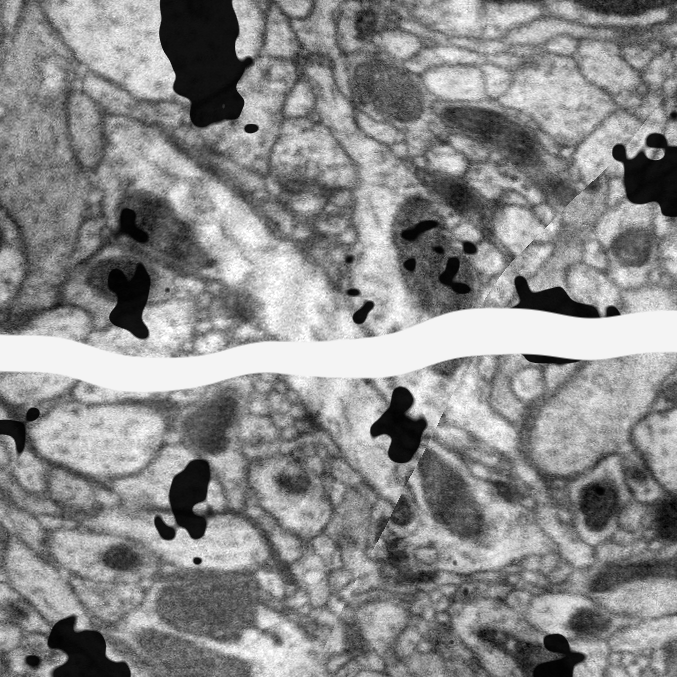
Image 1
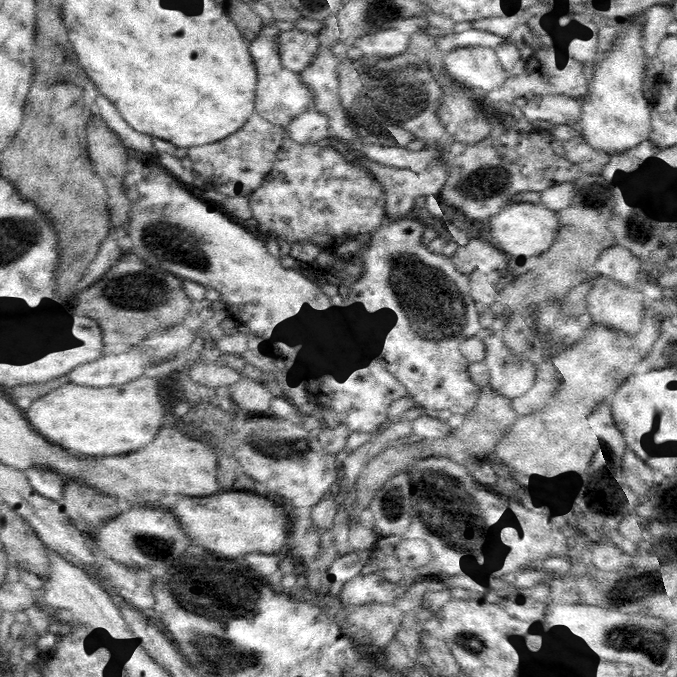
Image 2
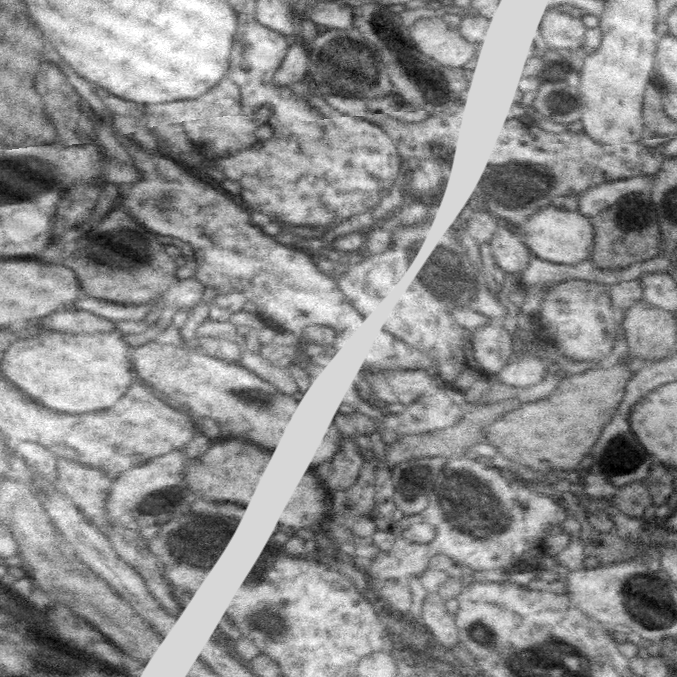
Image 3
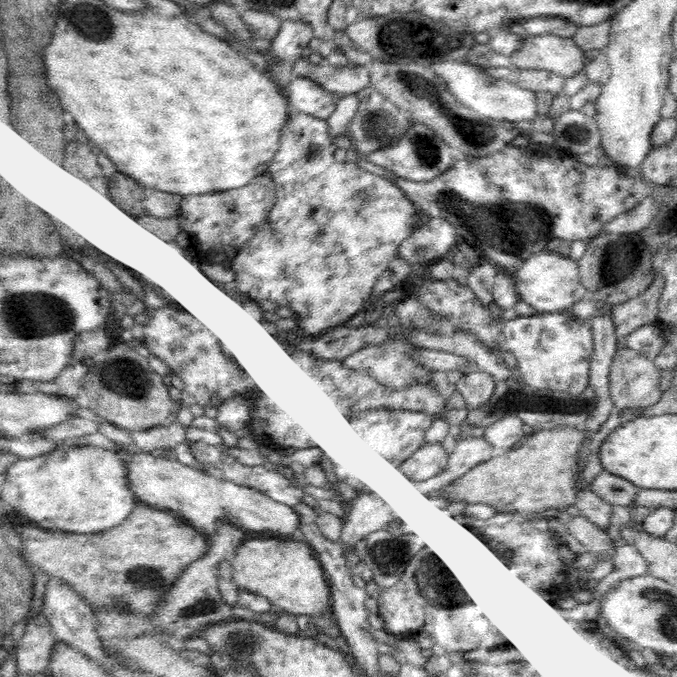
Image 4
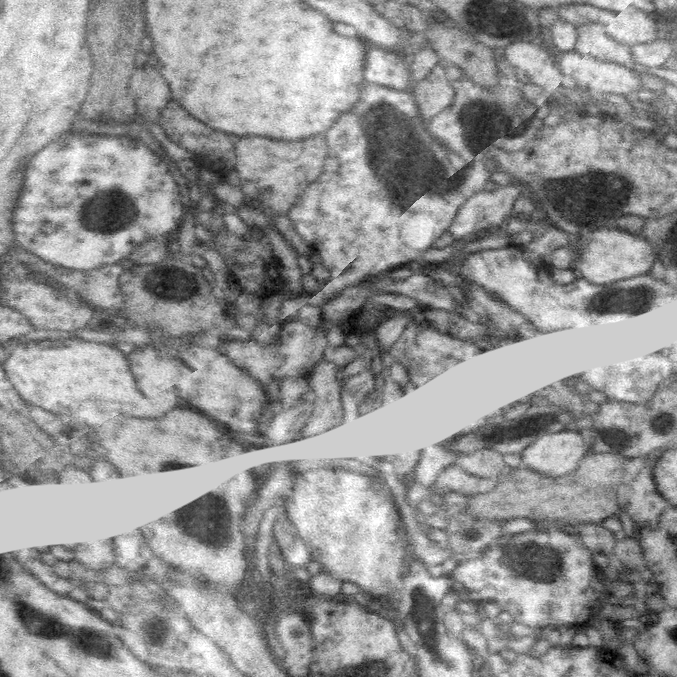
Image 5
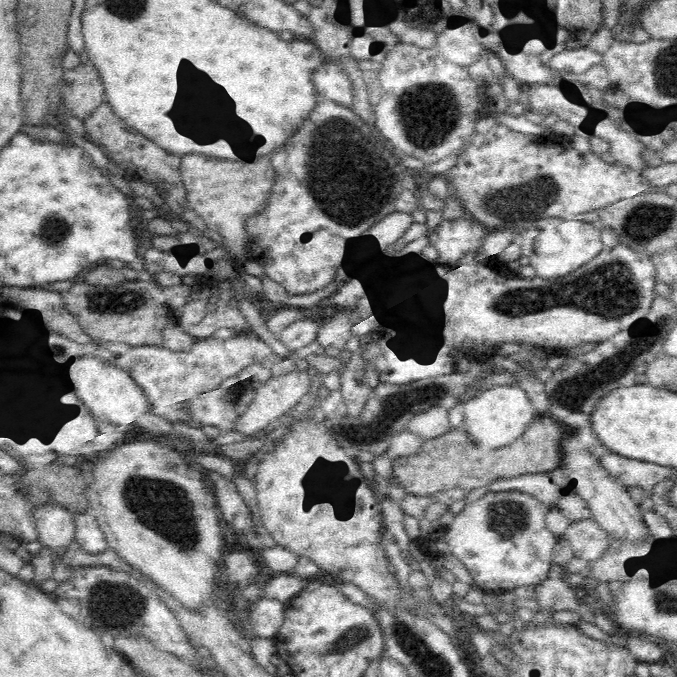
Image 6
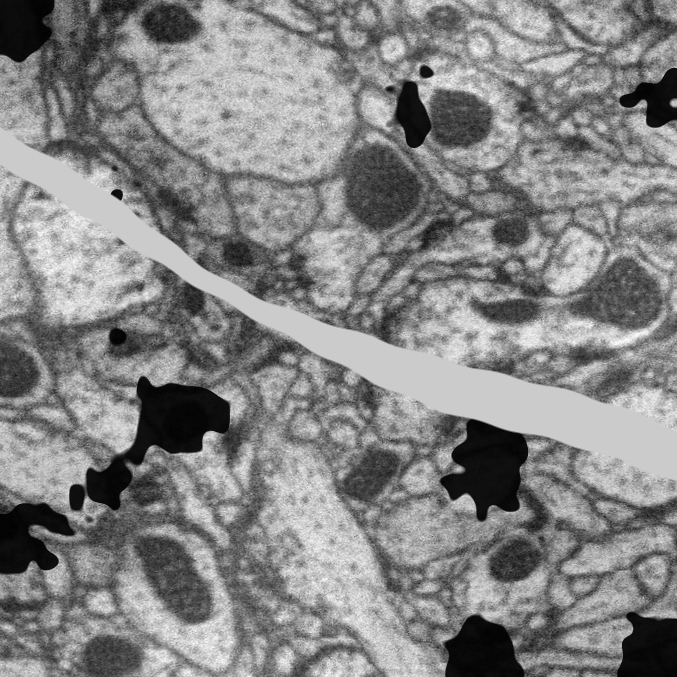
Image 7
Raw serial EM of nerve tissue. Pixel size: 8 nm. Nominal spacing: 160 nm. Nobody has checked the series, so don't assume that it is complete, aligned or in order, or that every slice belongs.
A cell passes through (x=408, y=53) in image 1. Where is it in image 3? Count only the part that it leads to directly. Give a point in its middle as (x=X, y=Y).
(x=335, y=15)

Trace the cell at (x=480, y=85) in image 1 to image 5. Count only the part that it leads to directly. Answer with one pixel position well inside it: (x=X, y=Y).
(x=527, y=58)

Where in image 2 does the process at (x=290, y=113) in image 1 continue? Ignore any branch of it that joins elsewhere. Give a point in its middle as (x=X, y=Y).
(x=309, y=128)

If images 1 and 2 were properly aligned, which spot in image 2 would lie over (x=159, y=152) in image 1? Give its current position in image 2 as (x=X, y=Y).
(x=164, y=178)

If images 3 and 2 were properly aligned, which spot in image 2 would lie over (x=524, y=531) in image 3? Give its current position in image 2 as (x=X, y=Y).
(x=517, y=555)

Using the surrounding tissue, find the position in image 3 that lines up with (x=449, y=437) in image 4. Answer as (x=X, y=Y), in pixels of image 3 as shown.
(x=454, y=385)

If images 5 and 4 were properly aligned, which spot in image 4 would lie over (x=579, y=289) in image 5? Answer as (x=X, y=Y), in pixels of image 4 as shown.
(x=522, y=319)

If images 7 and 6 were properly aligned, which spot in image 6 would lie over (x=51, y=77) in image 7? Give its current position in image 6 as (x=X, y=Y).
(x=23, y=55)

